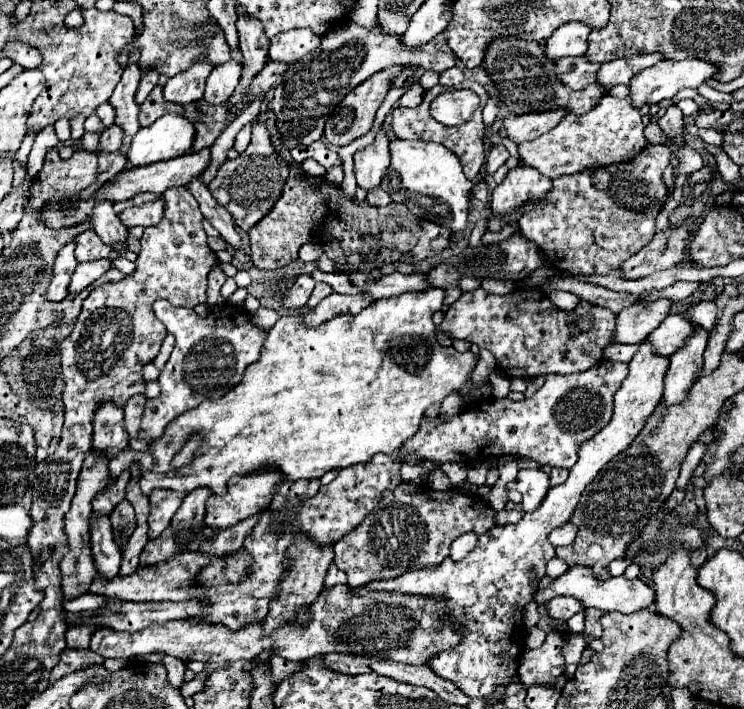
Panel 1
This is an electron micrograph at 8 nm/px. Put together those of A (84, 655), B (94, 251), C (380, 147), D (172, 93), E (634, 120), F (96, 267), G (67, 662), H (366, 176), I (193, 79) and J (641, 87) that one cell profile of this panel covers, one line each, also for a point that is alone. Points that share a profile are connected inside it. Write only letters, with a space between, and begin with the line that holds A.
A G
B
C H
D I
E
F
J

